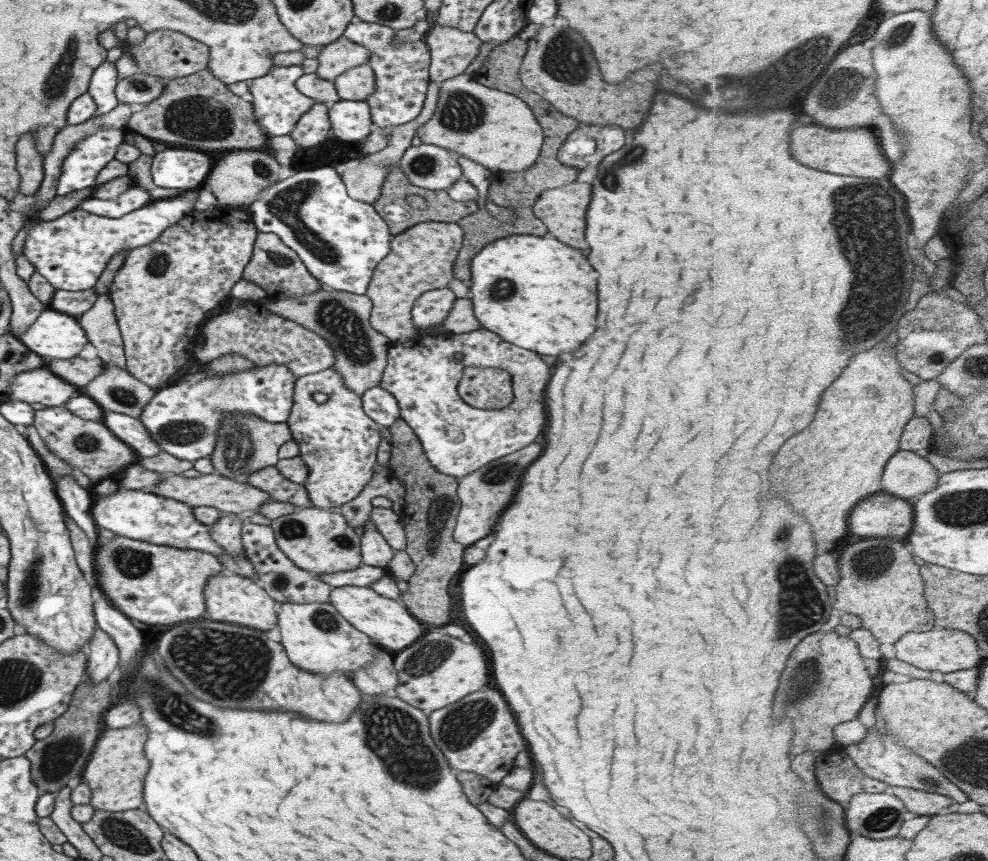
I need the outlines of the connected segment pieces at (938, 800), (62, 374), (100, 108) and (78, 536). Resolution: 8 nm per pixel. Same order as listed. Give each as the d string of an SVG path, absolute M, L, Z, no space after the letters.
M894 786L890 787L889 791L902 798L909 809L919 816L935 817L944 808L948 808L955 803L951 796L934 793L933 791L923 791L915 787Z
M81 357L66 360L44 359L46 366L61 379L76 385L79 389L90 384L94 378L103 373L103 360L100 357L84 359Z
M109 61L102 62L92 75L90 87L88 88L88 94L92 96L92 100L96 105L96 113L92 118L104 116L120 104L115 94L118 82L116 65Z
M65 515L67 529L70 531L71 543L73 546L75 560L78 569L82 571L84 579L90 587L96 589L96 569L94 568L93 549L86 533L68 516Z

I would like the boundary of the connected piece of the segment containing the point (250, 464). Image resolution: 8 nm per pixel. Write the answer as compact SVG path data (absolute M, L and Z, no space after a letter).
M225 414L210 460L222 476L246 482L249 474L267 466L275 466L279 461L278 449L291 439L289 426L284 422L272 424L255 414Z

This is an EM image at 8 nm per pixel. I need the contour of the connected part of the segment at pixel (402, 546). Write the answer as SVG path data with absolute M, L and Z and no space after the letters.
M373 507L369 521L376 525L378 532L382 533L394 552L398 552L398 550L404 552L406 550L407 538L400 515L397 515L391 508Z

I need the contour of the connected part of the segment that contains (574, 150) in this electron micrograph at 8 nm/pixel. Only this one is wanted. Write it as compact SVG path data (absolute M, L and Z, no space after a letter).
M581 124L561 145L557 159L564 166L572 168L597 168L612 152L620 150L626 144L624 128L616 124L598 126Z

